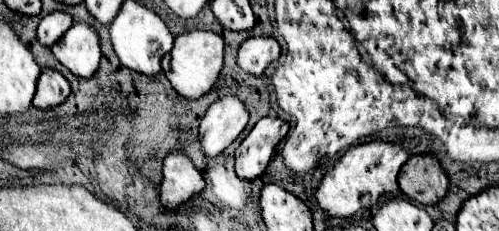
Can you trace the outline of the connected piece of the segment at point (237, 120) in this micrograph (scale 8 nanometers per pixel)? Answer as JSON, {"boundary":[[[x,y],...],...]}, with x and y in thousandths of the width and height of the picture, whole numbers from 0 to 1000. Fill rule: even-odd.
{"boundary":[[[469,411],[429,437],[401,524],[397,602],[413,680],[441,671],[493,550],[497,481]]]}

